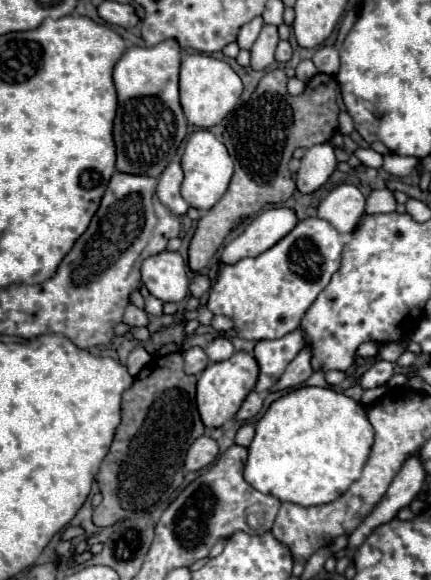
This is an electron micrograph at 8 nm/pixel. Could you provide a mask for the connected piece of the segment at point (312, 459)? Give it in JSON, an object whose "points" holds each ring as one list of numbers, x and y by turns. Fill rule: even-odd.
{"points":[[299,387,273,401,255,423,245,481,265,495,301,507,331,503,359,479,371,445,373,427,357,401,329,387]]}

